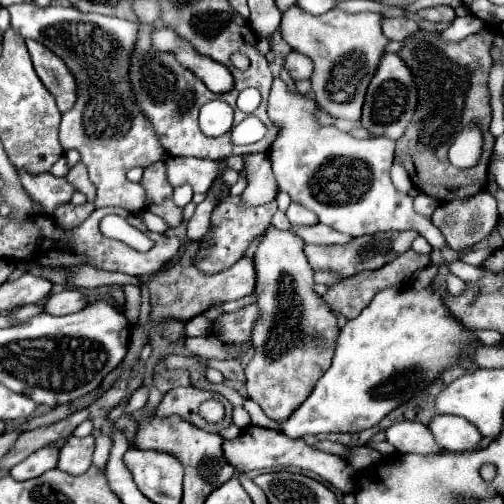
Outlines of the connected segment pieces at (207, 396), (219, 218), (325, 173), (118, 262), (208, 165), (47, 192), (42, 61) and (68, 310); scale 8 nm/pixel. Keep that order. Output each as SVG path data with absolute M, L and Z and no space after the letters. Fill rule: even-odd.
M188 386L188 388L174 388L170 390L168 394L164 394L158 410L156 410L156 416L172 416L172 414L178 414L182 416L184 420L192 422L194 426L206 430L206 432L220 432L222 428L226 428L230 422L232 422L232 404L220 396L220 394L212 394L212 392L204 392L204 390L198 390L194 386ZM204 400L218 400L224 404L224 418L216 424L210 424L206 422L200 412L198 412L198 406L204 402Z
M240 196L226 198L212 212L212 230L206 236L208 248L206 250L200 250L196 268L200 268L206 274L214 274L214 272L220 272L220 270L230 268L234 262L238 262L244 256L244 250L248 248L248 244L256 236L260 236L264 232L264 228L268 228L274 212L276 212L276 202L274 200L268 202L268 204L264 204L264 206L256 206L256 208L244 210Z
M280 78L272 82L272 90L268 98L268 116L282 130L272 144L268 158L272 162L272 170L274 170L278 186L284 192L288 192L294 202L300 202L304 208L312 210L322 224L342 234L364 236L364 234L376 234L376 232L388 232L388 230L416 230L428 240L428 244L434 250L442 250L446 246L442 232L430 222L430 218L414 212L412 198L396 192L390 180L390 168L394 162L394 142L382 136L358 140L346 132L340 132L336 126L320 126L314 118L316 110L318 106L312 98L306 98L306 96L294 98L294 94L288 92L286 84Z
M98 208L94 210L78 228L74 228L72 232L68 232L68 246L76 252L76 254L86 254L90 264L94 268L100 268L100 270L110 270L110 272L124 272L124 274L130 274L130 276L146 276L146 274L154 274L158 272L166 262L170 262L170 258L178 252L180 248L180 240L178 238L170 238L166 234L156 234L156 232L150 232L146 228L146 224L136 216L136 214L130 214L130 212L124 212L122 208ZM106 214L118 214L122 218L128 220L128 224L132 224L134 228L146 232L152 240L154 240L154 248L148 250L148 252L136 252L134 248L130 248L128 244L124 242L118 242L118 240L112 240L112 238L106 238L102 232L100 232L100 220L106 216Z
M166 158L168 180L172 186L190 184L194 194L206 194L214 182L214 178L224 168L222 162L202 160L202 158Z
M18 172L18 176L26 192L32 196L32 200L42 206L40 214L46 214L46 216L52 216L60 204L68 204L72 194L76 192L76 188L66 180L66 176L62 178L52 174L32 176L28 172Z
M26 40L26 46L32 56L34 70L42 80L42 84L48 88L48 92L54 96L58 110L68 112L78 96L74 74L70 72L66 62L60 60L60 56L52 54L52 50L48 50L44 44Z
M64 290L60 294L52 294L44 308L48 314L54 314L54 316L64 316L64 314L74 314L74 312L80 312L82 308L88 306L88 296L84 296L80 290Z

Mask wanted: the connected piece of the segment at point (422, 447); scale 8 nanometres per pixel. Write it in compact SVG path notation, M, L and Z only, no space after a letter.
M398 422L392 424L386 430L386 442L390 442L400 454L432 454L432 452L440 452L440 446L434 444L432 434L428 432L428 428L420 422Z

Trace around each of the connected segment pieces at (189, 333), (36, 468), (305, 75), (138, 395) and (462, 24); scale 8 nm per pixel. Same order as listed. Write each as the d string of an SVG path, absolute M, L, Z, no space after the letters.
M198 315L189 320L185 327L186 337L197 337L208 335L212 331L212 322L204 315Z
M44 446L42 450L32 452L32 456L28 456L26 460L22 460L20 464L16 464L12 468L12 478L14 480L28 480L28 478L36 478L52 468L56 468L58 462L58 448L56 446Z
M294 50L286 56L284 68L292 80L308 80L312 76L312 60L308 60L306 56L300 56Z
M142 386L142 388L138 388L134 394L132 394L132 398L130 398L130 402L128 402L128 406L126 406L126 414L132 414L132 412L136 412L136 410L140 410L144 404L148 402L148 386Z
M468 16L468 18L456 18L444 32L442 32L442 38L448 40L448 42L456 42L456 40L464 40L466 36L470 34L476 34L484 28L484 22L476 16Z

